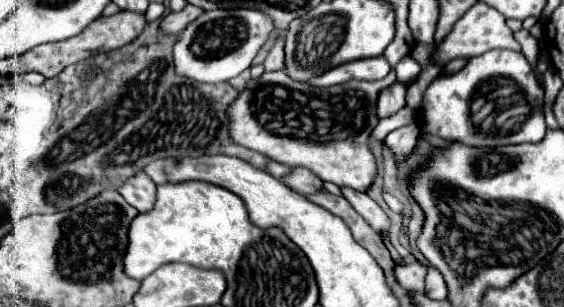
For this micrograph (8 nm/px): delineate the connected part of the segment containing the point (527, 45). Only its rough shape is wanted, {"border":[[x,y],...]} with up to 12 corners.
{"border":[[528,30],[514,32],[522,54],[530,60],[537,79],[543,74],[537,70],[538,40]]}

